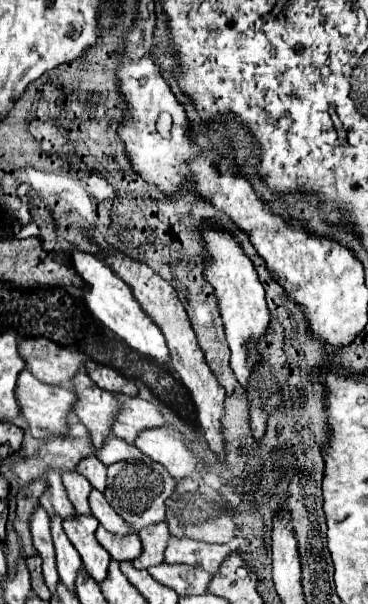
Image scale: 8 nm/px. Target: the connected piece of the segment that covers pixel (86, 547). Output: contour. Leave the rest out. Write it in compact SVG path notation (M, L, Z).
M76 515L74 519L64 521L64 531L66 531L70 543L80 553L88 575L96 583L102 583L102 579L108 577L110 555L106 555L106 549L102 549L100 543L96 541L96 537L94 537L96 527L98 527L98 519L90 517L90 515Z

